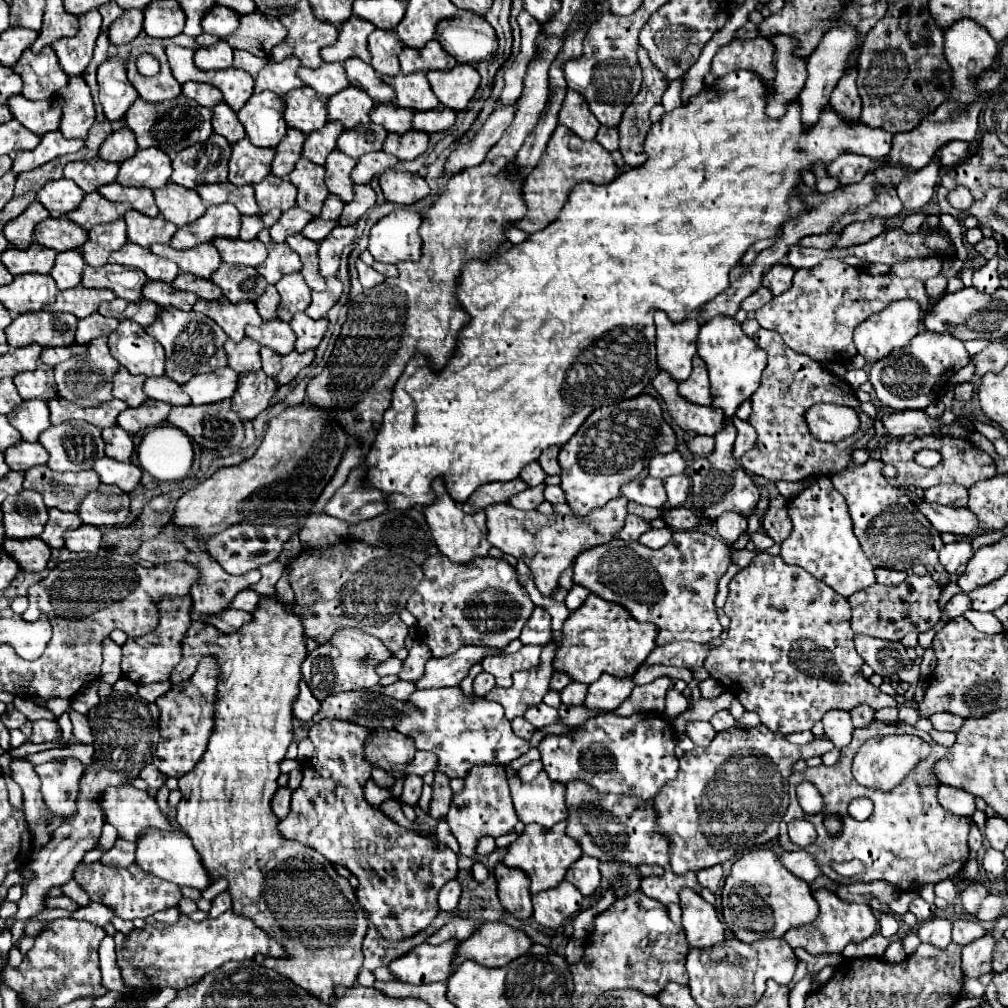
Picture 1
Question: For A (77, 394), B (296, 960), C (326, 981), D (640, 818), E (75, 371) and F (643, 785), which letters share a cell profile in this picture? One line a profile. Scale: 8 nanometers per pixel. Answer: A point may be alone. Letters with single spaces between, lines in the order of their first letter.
A E
B C
D
F

